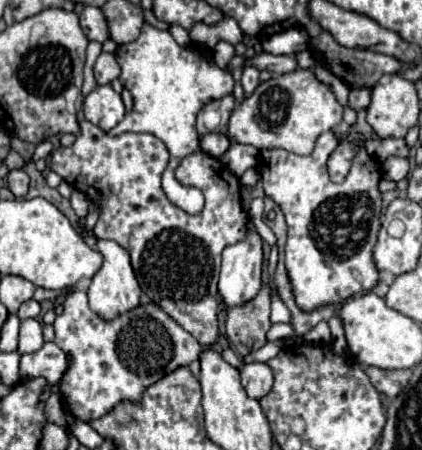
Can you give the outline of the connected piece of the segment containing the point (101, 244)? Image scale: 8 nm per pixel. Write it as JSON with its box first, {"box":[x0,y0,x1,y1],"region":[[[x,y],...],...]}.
{"box":[86,205,142,319],"region":[[[90,205],[90,213],[86,217],[86,233],[96,239],[96,251],[102,253],[104,263],[98,269],[98,273],[92,277],[92,285],[88,289],[88,299],[90,299],[90,309],[94,309],[94,313],[98,313],[100,317],[110,319],[110,317],[116,317],[118,313],[126,313],[126,311],[134,309],[140,303],[140,293],[142,291],[140,291],[140,285],[136,281],[134,269],[130,265],[130,253],[124,247],[120,247],[118,243],[114,243],[114,241],[98,239],[94,235],[96,221],[98,221],[98,207]]]}

